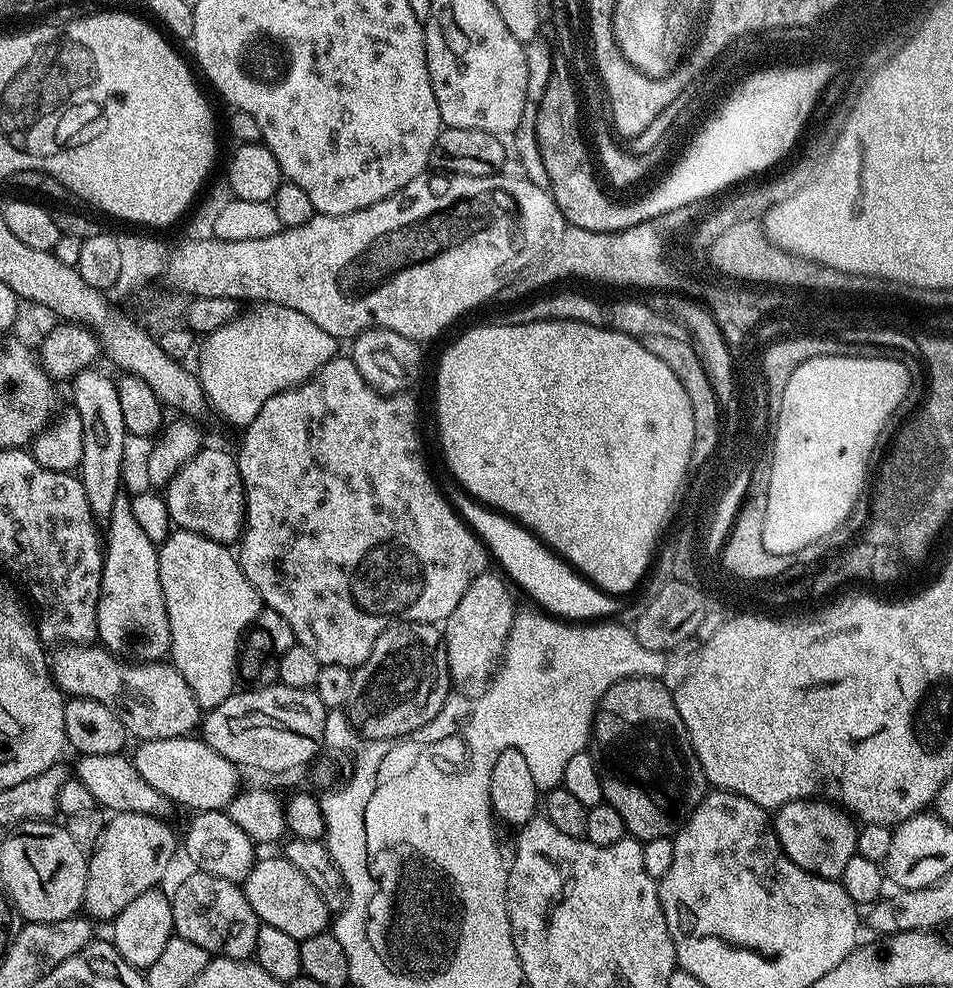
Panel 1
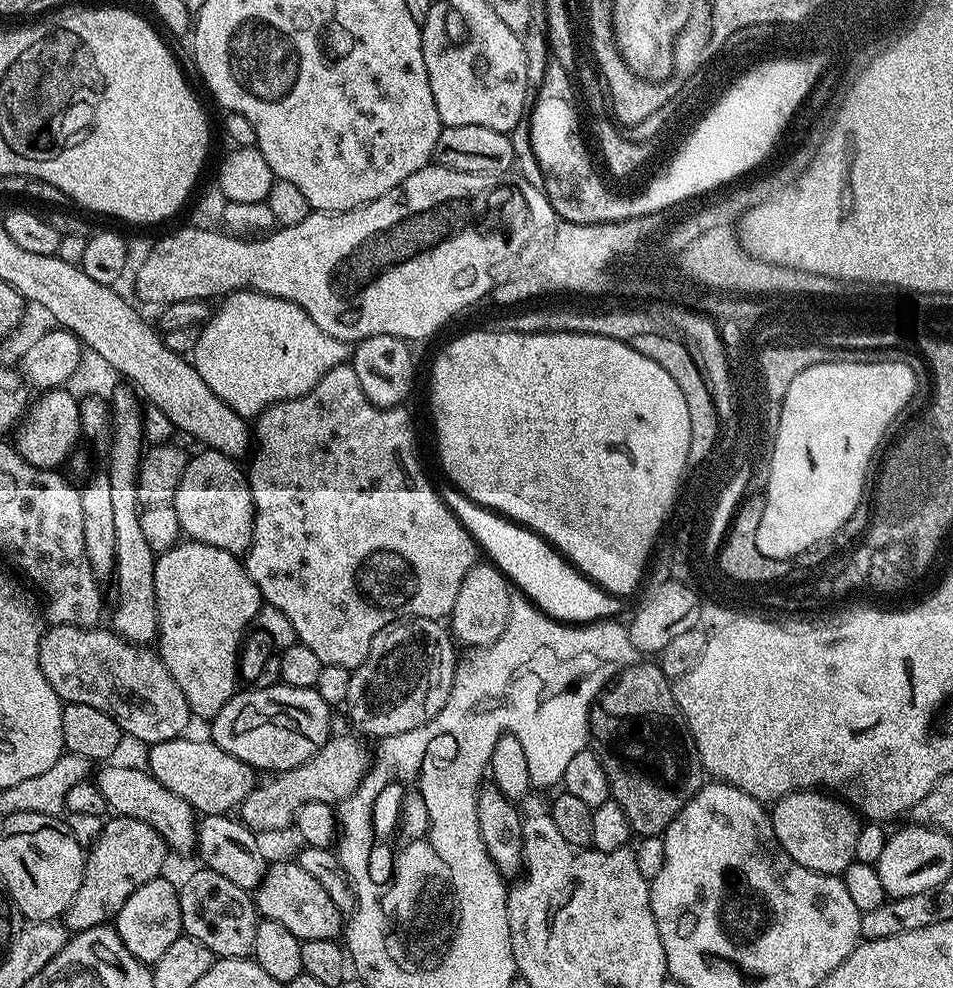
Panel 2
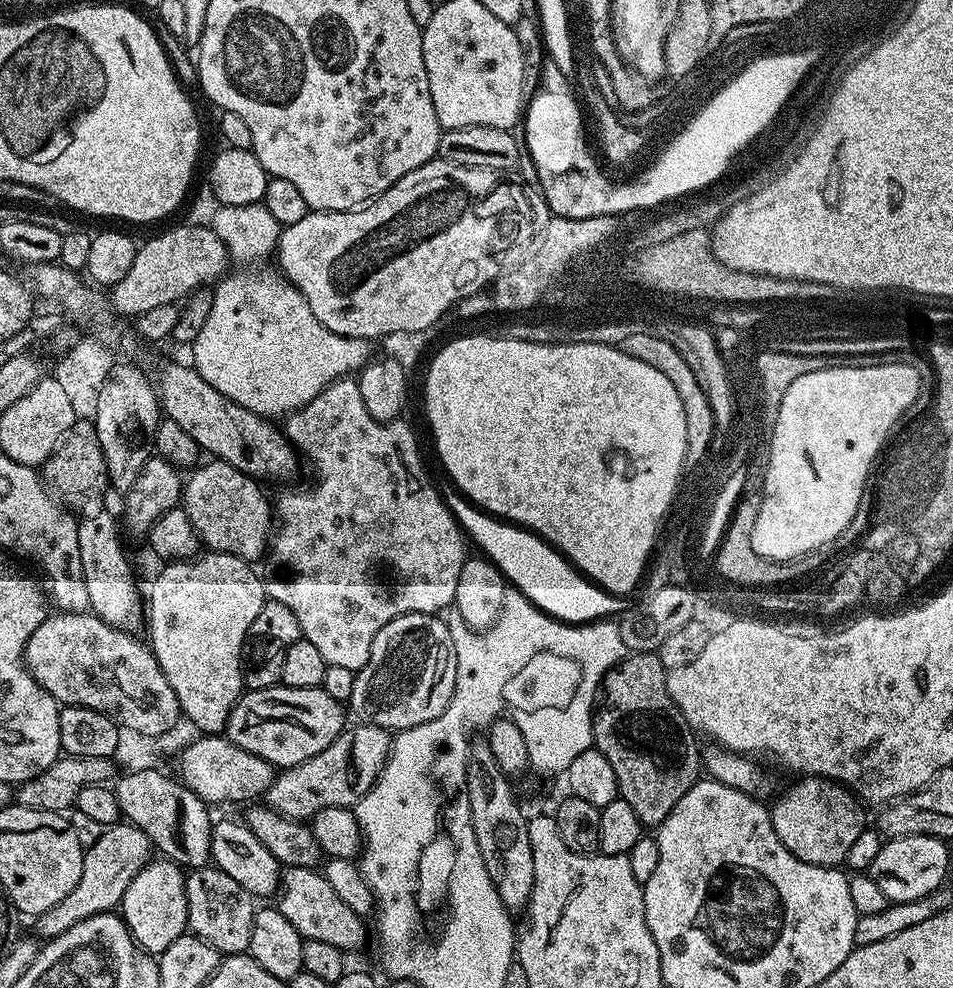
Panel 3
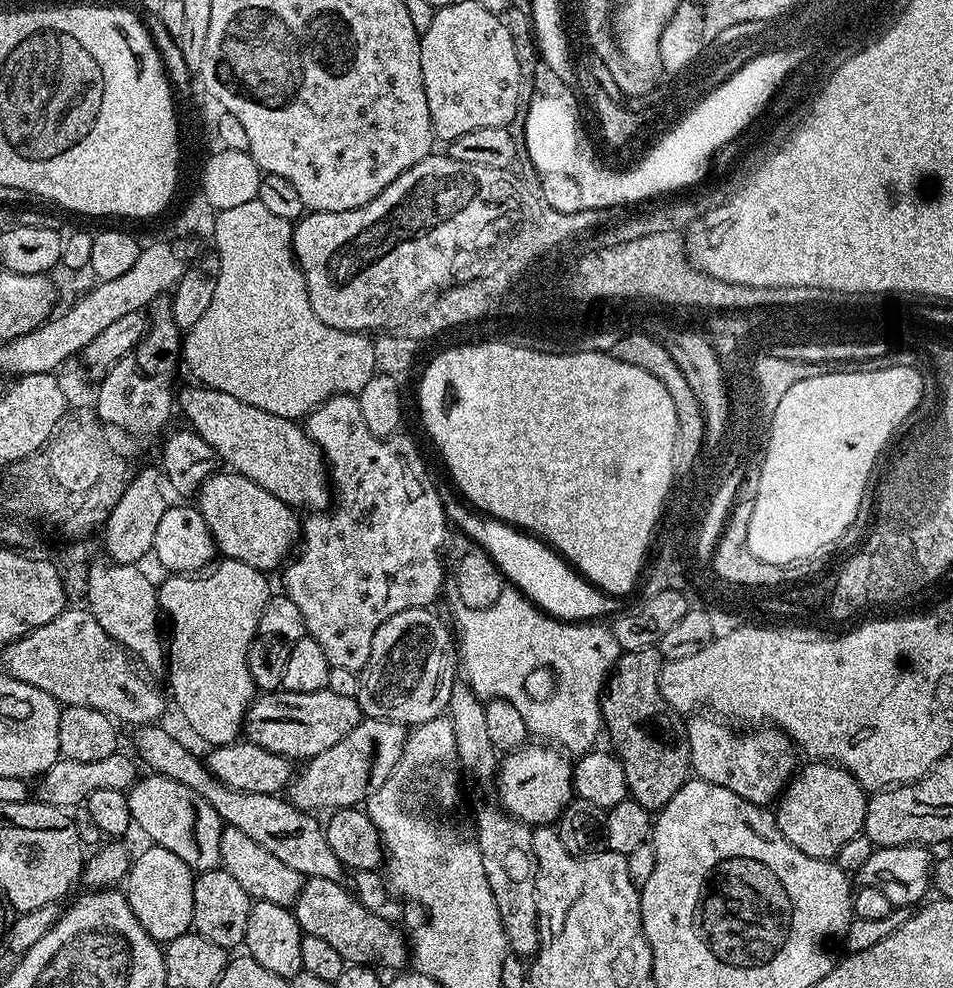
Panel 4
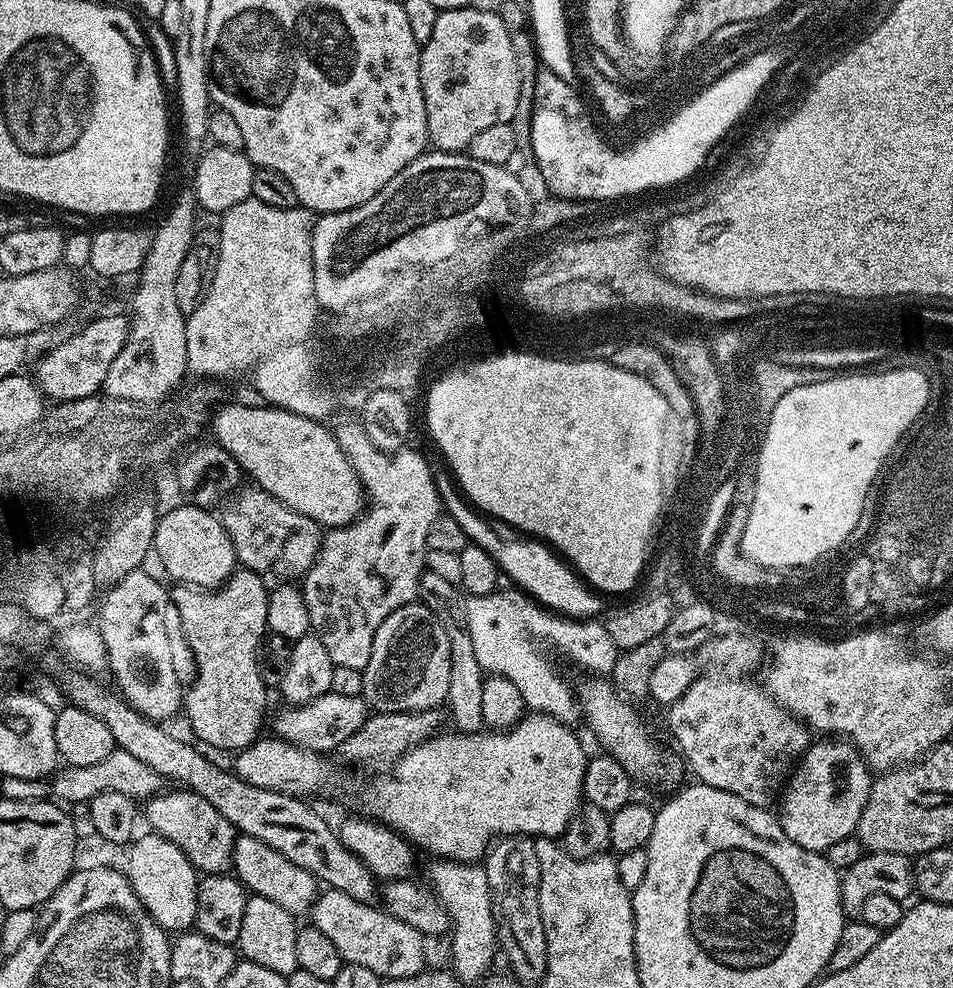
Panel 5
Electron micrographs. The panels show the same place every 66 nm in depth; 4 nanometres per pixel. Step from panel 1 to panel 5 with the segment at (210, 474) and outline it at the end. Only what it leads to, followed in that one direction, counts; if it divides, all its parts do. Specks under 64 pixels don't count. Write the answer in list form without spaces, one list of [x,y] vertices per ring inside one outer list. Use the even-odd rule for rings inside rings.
[[[246,488],[237,491],[223,505],[225,508],[224,512],[222,511],[224,529],[226,534],[230,534],[230,542],[236,551],[239,567],[261,574],[273,572],[274,575],[280,576],[276,578],[303,577],[320,552],[321,525],[298,514],[290,506],[278,502],[278,498],[260,488]]]

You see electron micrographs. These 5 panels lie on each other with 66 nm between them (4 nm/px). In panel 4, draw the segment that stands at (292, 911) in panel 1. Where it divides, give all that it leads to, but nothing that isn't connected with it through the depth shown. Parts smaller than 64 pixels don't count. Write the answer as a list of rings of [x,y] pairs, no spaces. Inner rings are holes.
[[[309,876],[305,879],[294,905],[301,933],[322,938],[328,945],[334,946],[348,964],[366,964],[380,970],[403,969],[410,960],[410,944],[406,936],[396,929],[399,927],[394,926],[393,921],[370,914],[370,910],[366,910],[366,906],[362,906],[362,902],[342,885],[340,880],[330,878]]]

